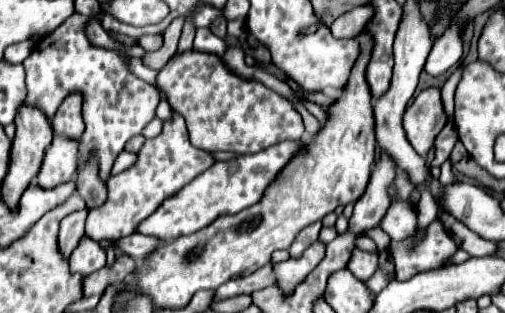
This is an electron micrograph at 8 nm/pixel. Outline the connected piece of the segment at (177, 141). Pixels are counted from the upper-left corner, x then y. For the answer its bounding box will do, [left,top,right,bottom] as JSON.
[85,112,215,242]

